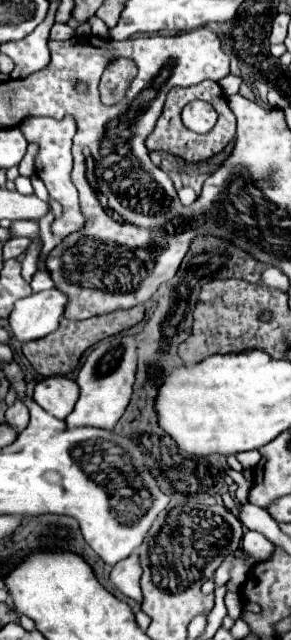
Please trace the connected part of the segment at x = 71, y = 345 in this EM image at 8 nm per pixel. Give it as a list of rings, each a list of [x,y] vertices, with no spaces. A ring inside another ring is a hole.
[[[138,304],[138,306],[130,308],[130,310],[116,310],[116,312],[110,312],[110,314],[104,314],[104,316],[94,316],[94,318],[88,318],[88,320],[80,320],[80,322],[72,322],[72,320],[62,318],[56,332],[48,334],[44,338],[26,342],[22,346],[22,352],[30,360],[32,368],[42,376],[68,374],[78,366],[78,360],[80,360],[80,356],[84,354],[86,348],[94,346],[96,342],[100,342],[100,340],[104,340],[108,336],[120,334],[122,330],[128,330],[128,328],[140,324],[142,318],[144,318],[144,310],[146,310],[144,304]]]

